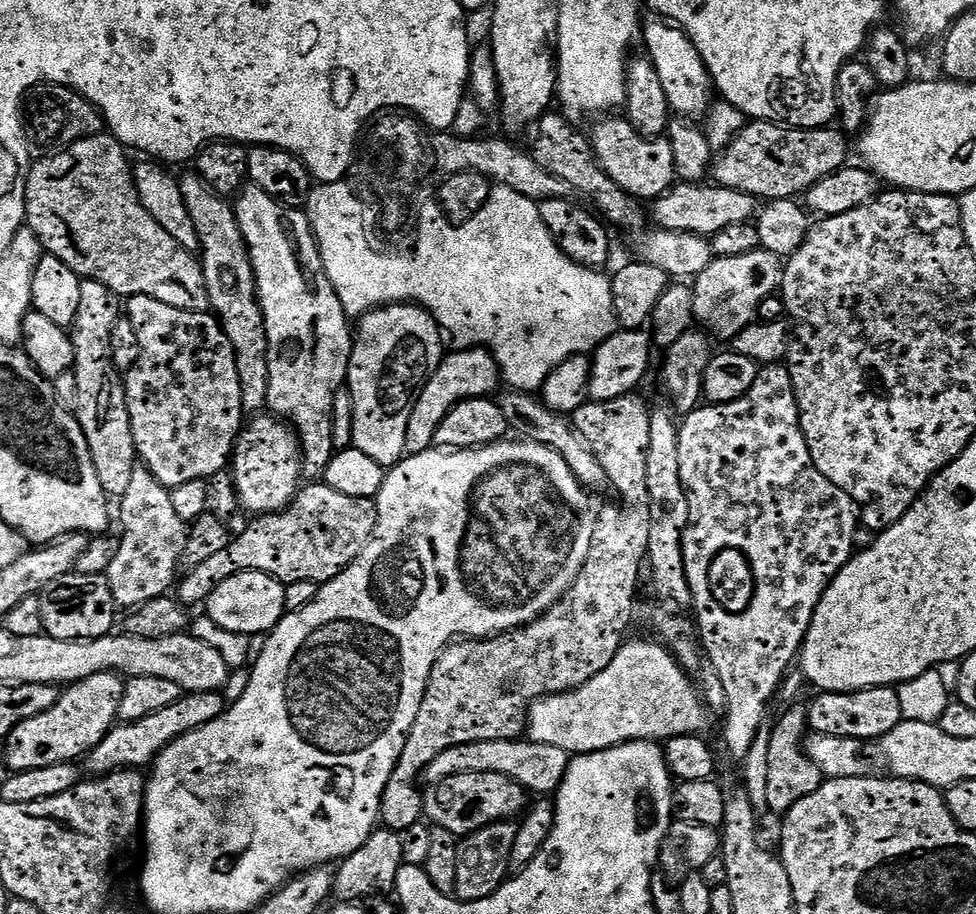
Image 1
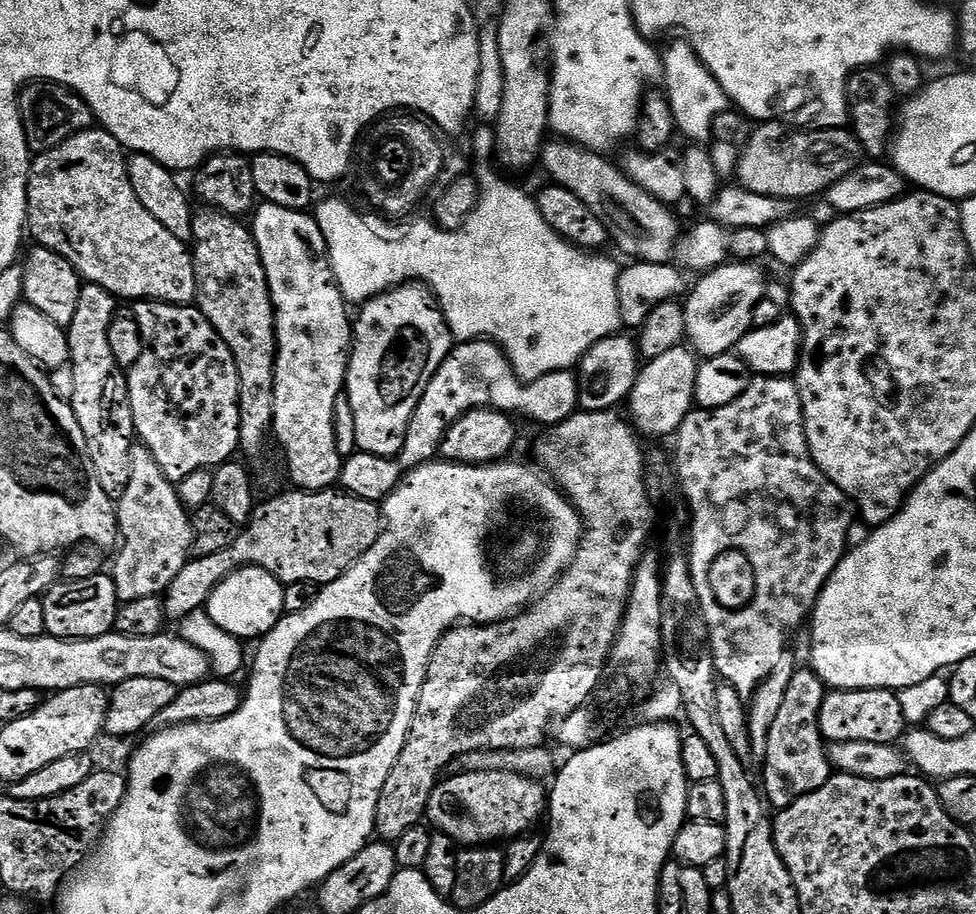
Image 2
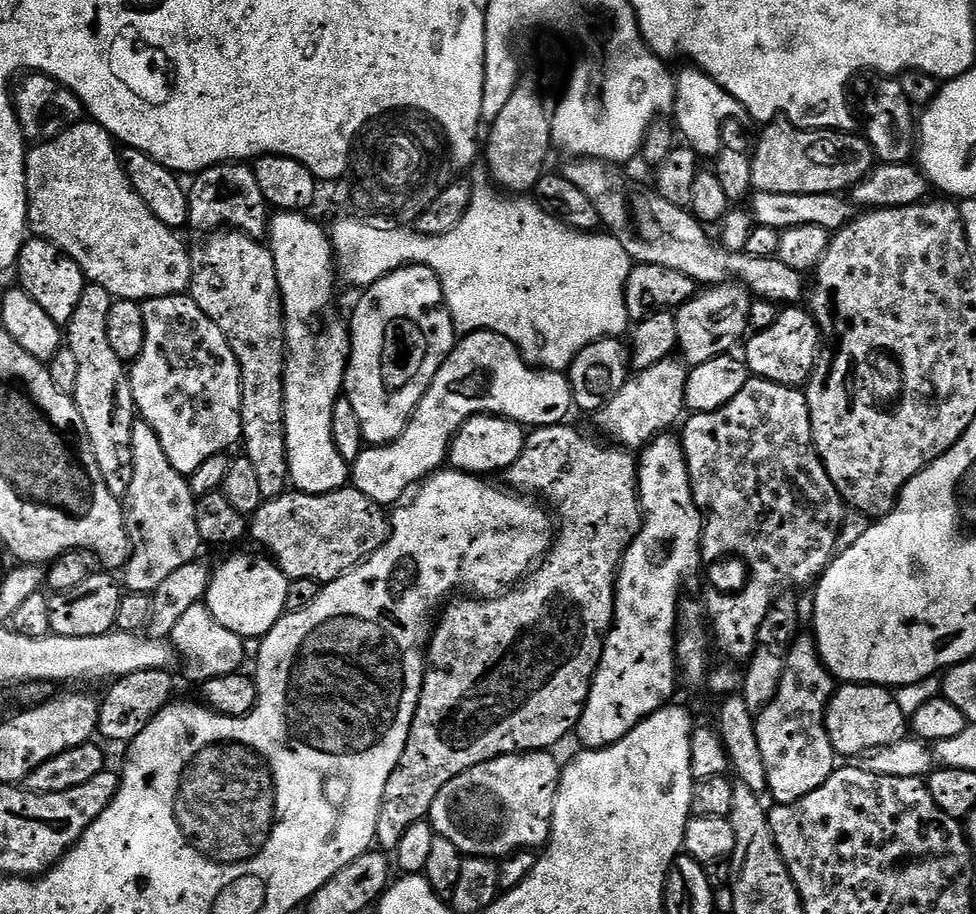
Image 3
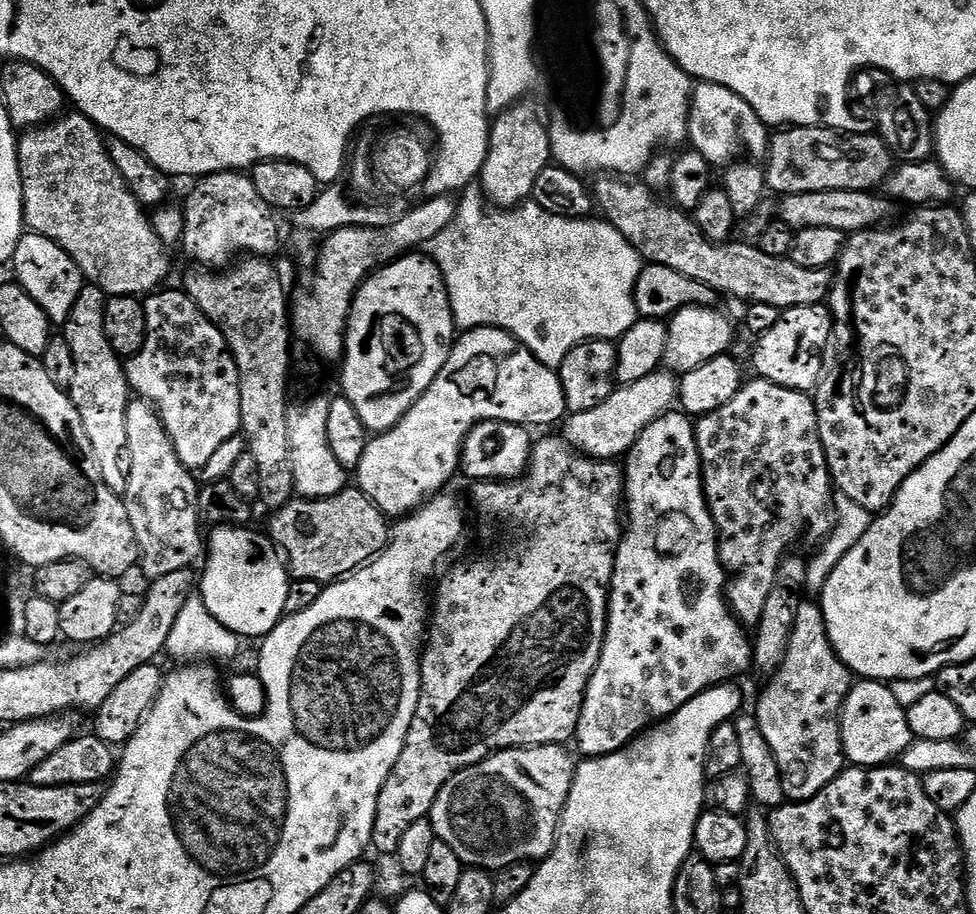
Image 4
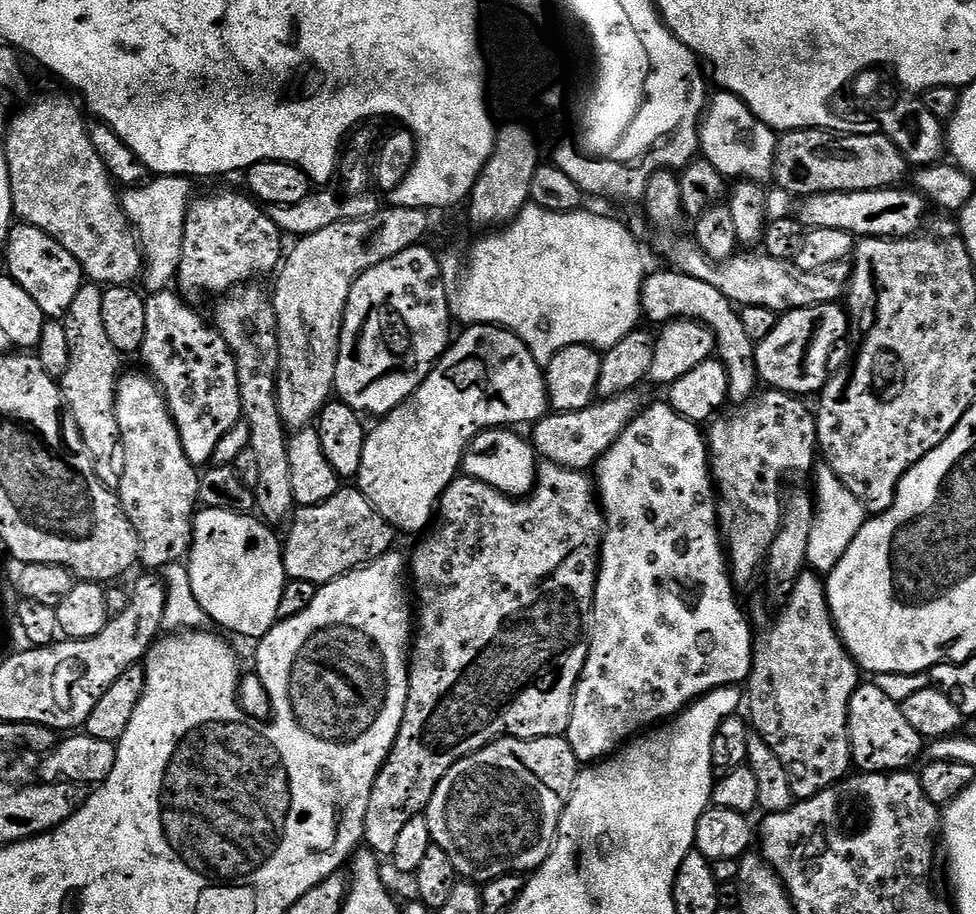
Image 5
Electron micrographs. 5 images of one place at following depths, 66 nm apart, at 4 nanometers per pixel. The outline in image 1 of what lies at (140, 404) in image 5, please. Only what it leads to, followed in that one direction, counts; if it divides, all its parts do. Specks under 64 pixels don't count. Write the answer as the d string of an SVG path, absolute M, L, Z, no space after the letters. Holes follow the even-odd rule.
M143 466L134 469L130 487L124 496L119 497L118 504L124 536L119 537L120 549L114 562L110 562L106 579L117 609L133 610L173 591L187 544L189 525L175 513L171 491L162 487L158 478Z

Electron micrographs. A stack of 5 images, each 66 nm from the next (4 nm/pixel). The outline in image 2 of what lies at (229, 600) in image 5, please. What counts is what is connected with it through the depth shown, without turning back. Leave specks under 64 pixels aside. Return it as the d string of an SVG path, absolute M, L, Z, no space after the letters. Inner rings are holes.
M239 568L231 572L215 590L208 600L206 610L222 630L231 636L240 637L241 641L249 642L257 636L263 638L275 628L284 610L284 589L281 584L265 568Z

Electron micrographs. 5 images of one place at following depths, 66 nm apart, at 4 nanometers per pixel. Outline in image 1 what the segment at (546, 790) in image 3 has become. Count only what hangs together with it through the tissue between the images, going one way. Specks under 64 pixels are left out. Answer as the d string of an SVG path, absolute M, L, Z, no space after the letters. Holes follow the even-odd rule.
M455 774L430 792L424 796L424 816L435 827L450 830L457 838L469 836L499 820L519 817L526 808L524 788L502 774Z

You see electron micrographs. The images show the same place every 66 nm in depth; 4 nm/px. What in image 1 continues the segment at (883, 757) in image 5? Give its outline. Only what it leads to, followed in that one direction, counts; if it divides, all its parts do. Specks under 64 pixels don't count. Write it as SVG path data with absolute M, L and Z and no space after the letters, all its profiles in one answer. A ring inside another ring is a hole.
M892 686L863 688L860 692L820 692L812 701L807 701L806 707L811 731L865 742L879 741L880 737L890 734L890 730L894 730L894 726L904 719L899 706L899 694Z

